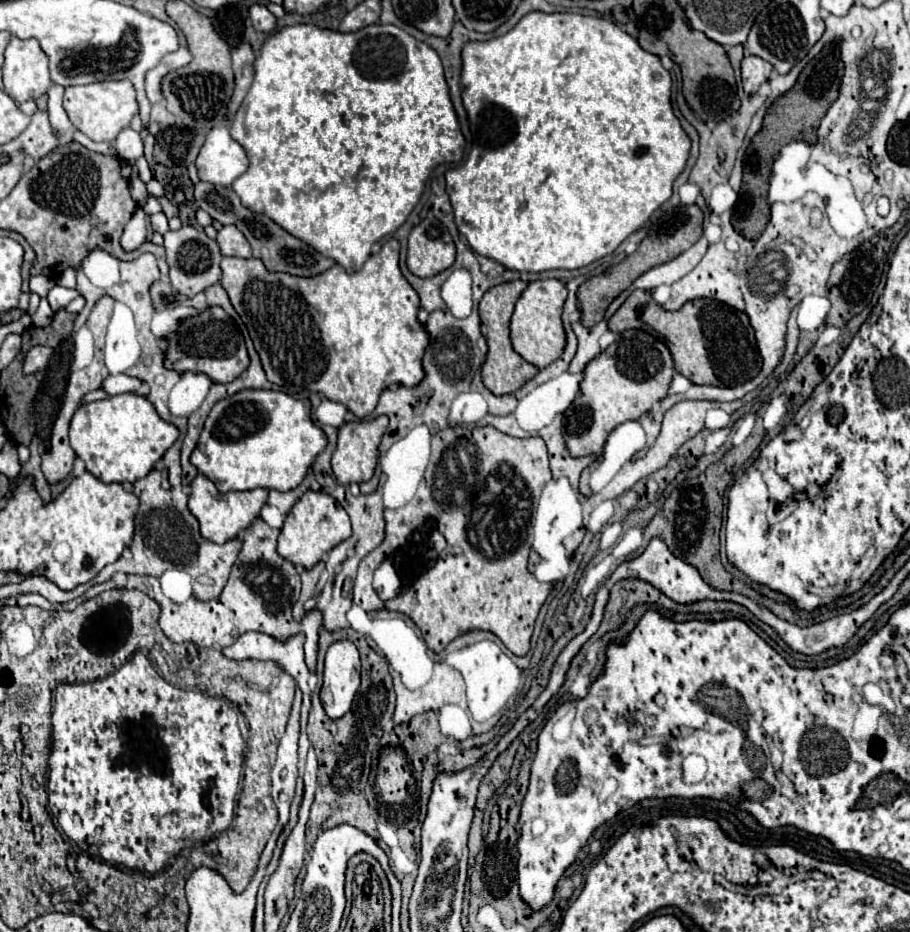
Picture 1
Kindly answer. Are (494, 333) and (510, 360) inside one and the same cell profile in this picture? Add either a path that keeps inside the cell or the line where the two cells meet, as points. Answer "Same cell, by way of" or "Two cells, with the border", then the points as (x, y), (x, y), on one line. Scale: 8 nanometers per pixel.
Same cell, by way of (504, 347)

